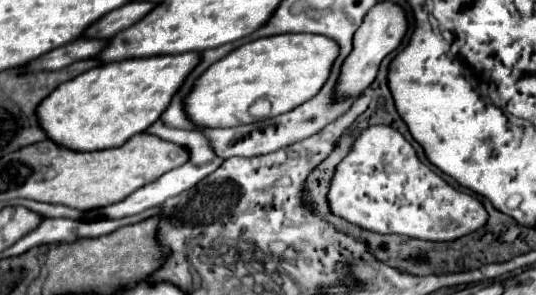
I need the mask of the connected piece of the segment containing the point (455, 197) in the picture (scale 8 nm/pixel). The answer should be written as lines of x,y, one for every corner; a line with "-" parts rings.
373,125
359,133
349,155
335,167
327,193
329,211
361,229
425,241
453,241
485,225
487,211
469,193
447,185
423,165
415,149
393,127

